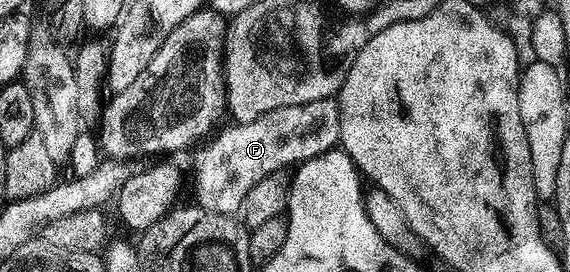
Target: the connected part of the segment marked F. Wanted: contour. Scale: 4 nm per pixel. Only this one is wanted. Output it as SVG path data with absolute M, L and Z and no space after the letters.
M334 98L304 102L300 106L280 106L280 110L268 110L268 114L256 118L256 122L234 122L229 126L231 128L224 129L193 153L198 170L197 207L213 212L241 213L244 194L248 194L260 178L316 158L337 149L340 144L340 110Z

